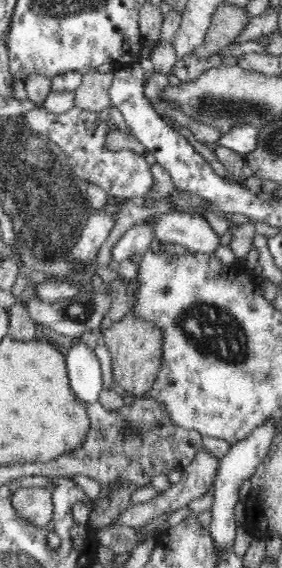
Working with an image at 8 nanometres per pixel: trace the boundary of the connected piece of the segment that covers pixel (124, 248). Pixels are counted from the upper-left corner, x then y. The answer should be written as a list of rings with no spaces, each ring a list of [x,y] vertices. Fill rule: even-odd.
[[[146,220],[129,229],[113,247],[112,259],[117,263],[124,260],[137,260],[155,240],[154,225]]]

